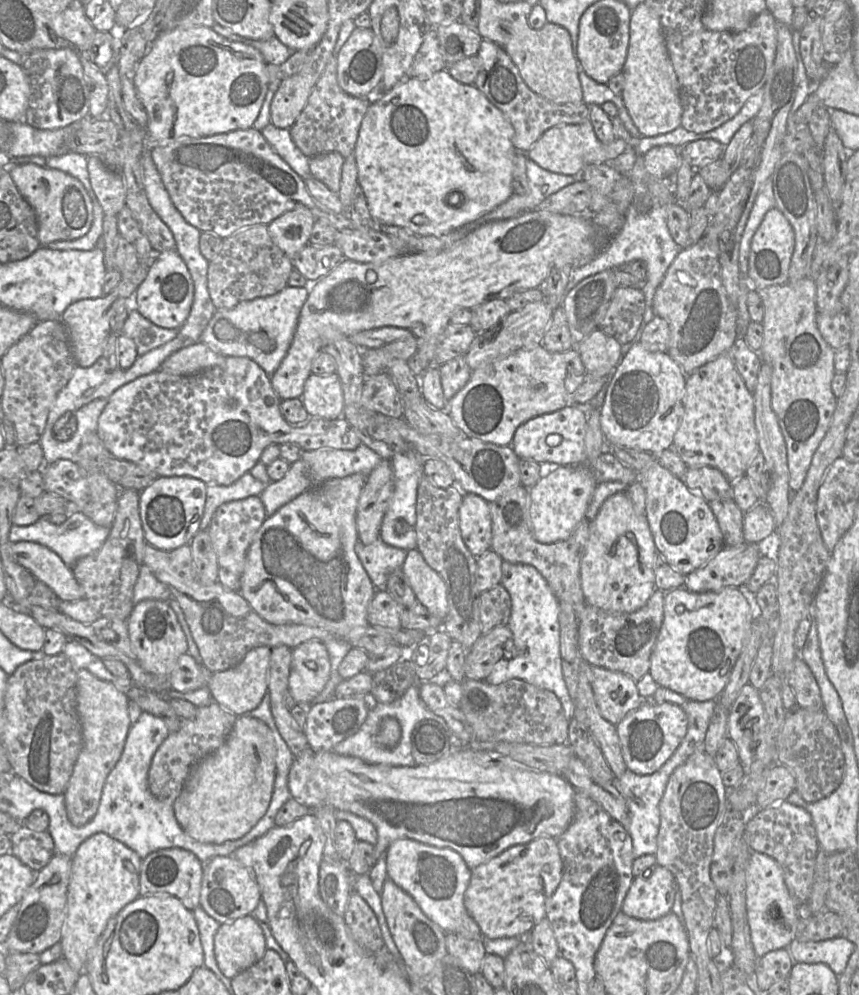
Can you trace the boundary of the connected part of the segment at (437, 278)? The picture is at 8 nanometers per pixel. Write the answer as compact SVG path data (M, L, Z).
M531 210L510 219L482 224L442 252L402 254L379 264L344 258L328 275L310 285L287 354L270 376L272 387L281 400L301 398L305 382L312 374L312 362L322 351L324 330L338 330L350 338L364 330L387 326L411 329L414 324L421 323L425 333L423 338L417 338L416 354L425 370L434 365L438 337L455 311L461 308L471 310L493 299L507 299L517 291L539 288L552 269L583 266L601 253L610 240L593 225L589 214L561 215Z

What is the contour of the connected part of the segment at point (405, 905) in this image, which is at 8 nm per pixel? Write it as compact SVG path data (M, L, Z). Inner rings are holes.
M386 878L380 892L381 905L393 941L400 953L401 960L408 971L418 977L428 976L448 954L445 932L431 921L419 908L414 899Z

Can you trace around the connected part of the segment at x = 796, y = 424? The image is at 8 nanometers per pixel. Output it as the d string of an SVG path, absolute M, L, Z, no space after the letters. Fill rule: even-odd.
M810 277L795 283L755 288L764 305L763 343L758 352L762 361L772 366L771 404L783 434L789 469L789 486L797 492L803 485L812 457L826 435L837 406L831 382L836 374L833 350L820 334L817 324L816 284Z

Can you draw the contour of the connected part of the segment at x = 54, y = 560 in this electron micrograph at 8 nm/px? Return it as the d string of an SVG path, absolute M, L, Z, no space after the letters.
M36 542L11 543L14 560L46 584L64 602L84 599L84 591L72 570L51 549Z

